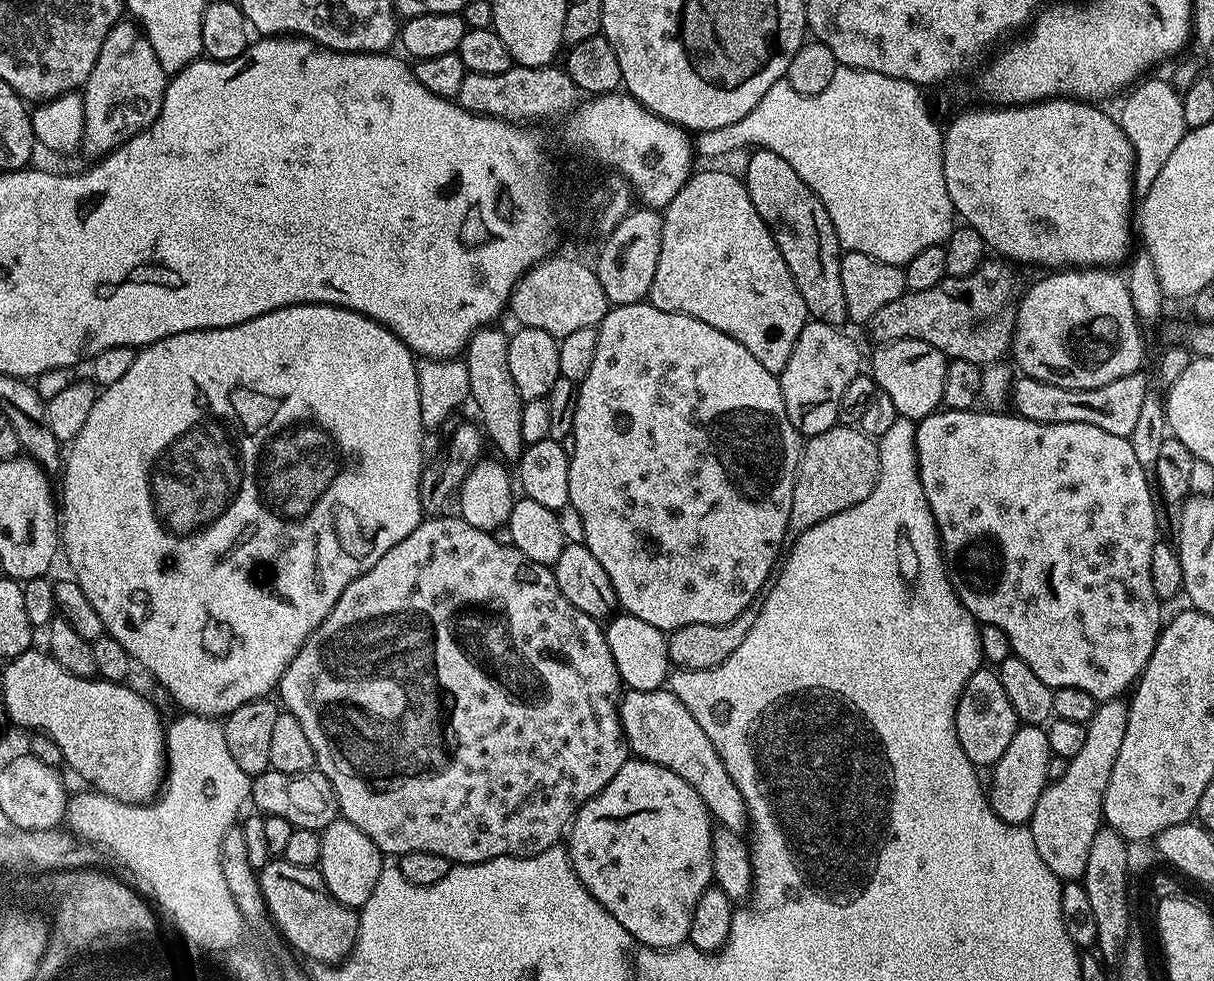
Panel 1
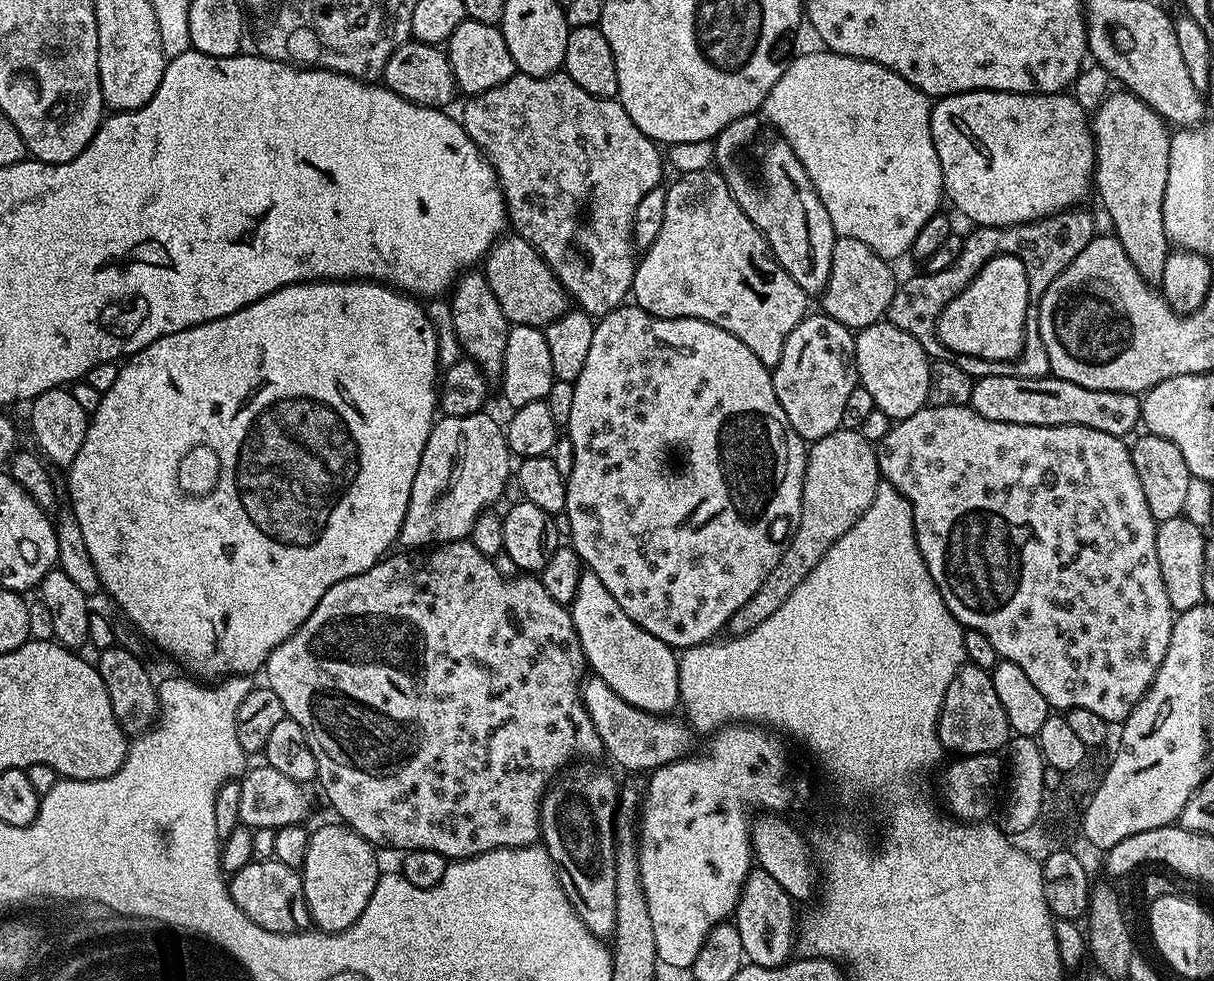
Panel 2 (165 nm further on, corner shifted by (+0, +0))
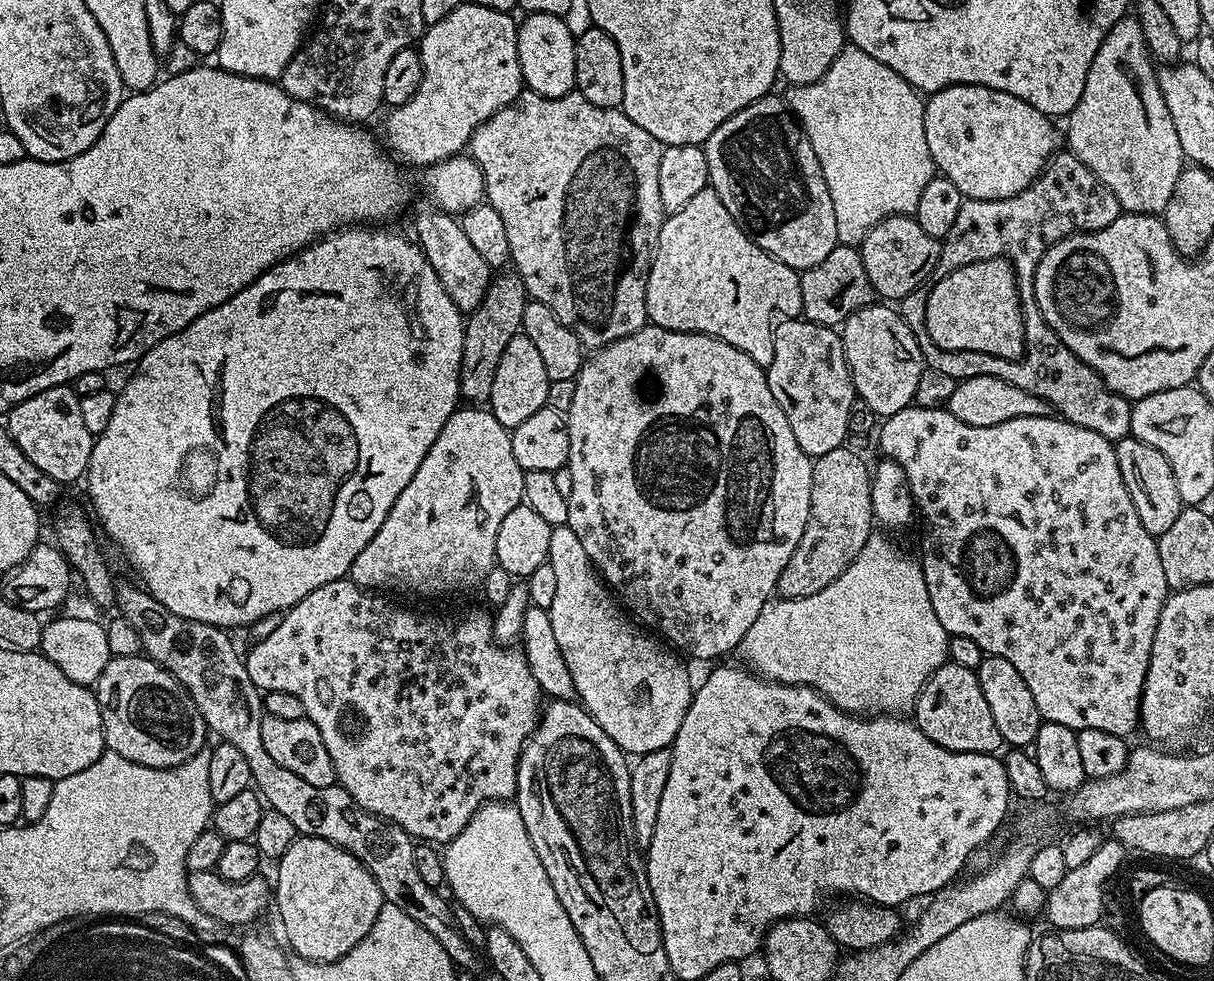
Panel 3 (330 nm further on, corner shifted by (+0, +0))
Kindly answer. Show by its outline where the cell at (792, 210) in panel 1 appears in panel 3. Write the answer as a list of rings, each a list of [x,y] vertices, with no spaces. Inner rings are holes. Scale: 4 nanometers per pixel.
[[[769,94],[750,102],[738,114],[726,118],[702,147],[706,154],[708,183],[722,198],[722,206],[730,210],[744,233],[766,254],[778,262],[797,270],[818,266],[838,246],[834,226],[834,202],[830,202],[830,190],[826,178],[822,178],[822,166],[810,138],[791,115],[783,99]]]

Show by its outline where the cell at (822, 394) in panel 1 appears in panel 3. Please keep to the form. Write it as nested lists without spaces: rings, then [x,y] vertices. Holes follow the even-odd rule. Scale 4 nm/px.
[[[797,318],[783,320],[777,324],[774,334],[774,362],[766,369],[770,382],[770,394],[782,406],[782,414],[786,414],[786,422],[790,422],[790,430],[794,430],[794,439],[798,446],[810,457],[830,454],[830,450],[841,447],[844,439],[849,439],[848,419],[850,406],[856,401],[856,387],[852,385],[852,375],[846,362],[844,342],[841,333],[827,324],[811,324],[808,320]]]

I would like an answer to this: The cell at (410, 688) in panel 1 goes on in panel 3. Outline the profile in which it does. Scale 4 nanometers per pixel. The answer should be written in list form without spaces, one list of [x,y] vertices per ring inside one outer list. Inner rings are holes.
[[[350,578],[318,586],[318,590],[306,594],[302,602],[284,613],[282,622],[278,622],[278,630],[273,630],[271,634],[266,634],[266,638],[251,645],[253,648],[244,656],[244,665],[250,674],[250,682],[254,682],[261,693],[282,690],[286,694],[294,694],[294,698],[302,701],[305,717],[314,722],[314,726],[318,726],[318,734],[322,734],[322,742],[326,742],[330,762],[334,762],[336,783],[352,795],[362,810],[397,824],[417,841],[433,846],[447,846],[455,836],[462,834],[470,818],[474,818],[481,806],[508,802],[515,797],[518,762],[528,735],[536,729],[536,722],[540,719],[542,693],[538,682],[534,680],[534,674],[530,672],[523,651],[516,646],[505,646],[494,639],[493,617],[489,613],[487,616],[484,612],[468,612],[461,620],[439,620],[436,616],[419,616],[408,608],[399,608],[380,596],[383,595],[358,587]]]

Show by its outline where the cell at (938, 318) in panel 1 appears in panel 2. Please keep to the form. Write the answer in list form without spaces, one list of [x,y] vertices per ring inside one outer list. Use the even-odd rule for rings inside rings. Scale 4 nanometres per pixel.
[[[1077,206],[1068,208],[1065,212],[1055,212],[1053,216],[1043,216],[1040,220],[1031,220],[1029,224],[1015,224],[1014,226],[998,226],[997,228],[973,227],[969,236],[963,237],[964,245],[958,250],[958,258],[946,266],[946,270],[928,272],[924,276],[912,276],[908,281],[897,287],[894,298],[888,307],[887,323],[898,326],[898,330],[906,330],[910,338],[914,338],[922,346],[922,350],[933,361],[951,360],[954,353],[939,340],[936,324],[943,308],[957,298],[972,279],[982,270],[986,262],[990,262],[996,255],[1020,256],[1026,268],[1026,278],[1029,284],[1029,300],[1026,306],[1025,323],[1029,327],[1028,338],[1024,340],[1023,358],[1018,365],[999,365],[995,361],[983,360],[978,357],[957,355],[955,362],[973,378],[981,376],[1011,376],[1019,372],[1021,376],[1047,376],[1048,359],[1046,346],[1042,346],[1040,333],[1040,300],[1046,294],[1050,282],[1090,246],[1090,242],[1098,235],[1096,220],[1087,212],[1087,207]]]

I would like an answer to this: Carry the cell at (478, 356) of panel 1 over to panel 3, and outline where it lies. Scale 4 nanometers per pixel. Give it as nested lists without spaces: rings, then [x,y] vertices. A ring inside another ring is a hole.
[[[425,202],[416,212],[416,236],[430,266],[434,266],[434,274],[438,274],[438,282],[442,282],[446,294],[450,294],[450,302],[454,302],[454,306],[465,314],[475,311],[487,292],[494,272],[488,267],[486,258],[478,254],[470,238],[466,238],[466,230],[462,230],[459,219],[453,213],[443,212],[441,208]]]

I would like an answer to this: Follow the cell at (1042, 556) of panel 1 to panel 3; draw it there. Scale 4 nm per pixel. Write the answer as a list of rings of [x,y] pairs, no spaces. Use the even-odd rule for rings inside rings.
[[[909,406],[898,410],[898,414],[885,416],[878,428],[879,436],[883,455],[905,472],[905,482],[912,493],[918,520],[920,516],[924,523],[920,552],[924,555],[922,567],[926,590],[930,590],[930,606],[934,606],[934,614],[938,614],[938,622],[942,622],[949,637],[971,638],[978,642],[985,654],[1011,662],[1018,674],[1022,674],[1026,686],[1030,686],[1030,694],[1034,694],[1034,702],[1038,702],[1040,715],[1047,723],[1073,728],[1076,733],[1107,730],[1110,734],[1131,737],[1131,732],[1137,731],[1140,723],[1140,699],[1146,670],[1150,666],[1150,646],[1154,646],[1158,614],[1162,614],[1170,589],[1166,573],[1162,571],[1162,558],[1158,558],[1157,537],[1142,526],[1138,510],[1134,510],[1134,502],[1130,502],[1130,490],[1126,490],[1126,482],[1122,482],[1122,470],[1118,470],[1113,441],[1052,414],[1010,418],[1010,422],[998,422],[998,426],[970,426],[966,422],[958,422],[958,418],[954,418],[954,414],[950,414],[944,406]]]

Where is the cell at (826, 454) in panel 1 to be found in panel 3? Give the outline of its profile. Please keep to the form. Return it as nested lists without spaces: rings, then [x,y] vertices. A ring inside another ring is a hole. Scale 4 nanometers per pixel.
[[[848,446],[830,450],[812,461],[812,485],[810,486],[810,518],[806,530],[802,530],[802,542],[798,550],[790,554],[786,570],[776,583],[776,592],[785,600],[806,598],[826,590],[830,582],[838,578],[858,558],[862,546],[874,535],[874,517],[871,502],[872,477],[870,468]]]

